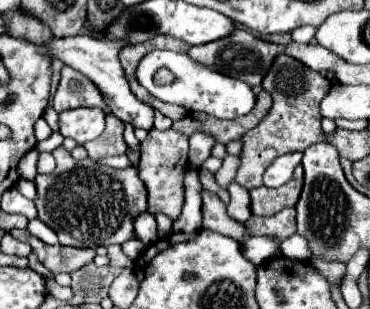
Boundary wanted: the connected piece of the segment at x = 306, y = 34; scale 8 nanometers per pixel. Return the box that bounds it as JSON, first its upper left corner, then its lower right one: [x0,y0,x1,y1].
[289,25,315,43]

